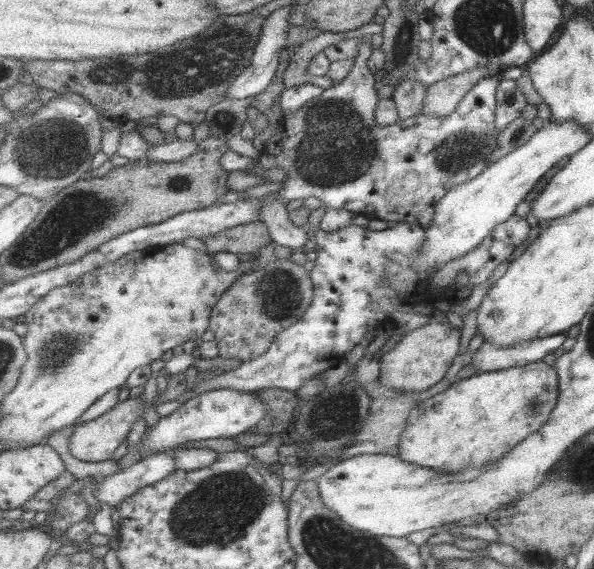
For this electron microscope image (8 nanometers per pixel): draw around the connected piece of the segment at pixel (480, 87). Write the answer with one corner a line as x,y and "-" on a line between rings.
366,39
366,41
362,41
359,45
356,64
352,66
350,74
342,82
323,90
320,96
310,99
303,107
300,107
294,113
289,113
284,116
278,124
273,126
273,135
268,140
268,143
266,143
266,153
272,154
278,160
278,167
284,168
287,171
287,178
283,182
280,182
284,186
277,192
277,196
283,199
284,203
315,197
322,201
328,210
348,210
349,212
365,216
368,220
405,221
426,229
429,228
429,220
433,219
433,212
436,210
438,200
441,200
441,197
447,194
452,188
457,188
465,184
468,180
480,175
480,172
484,172
487,166
491,164
490,160
486,160
486,157
490,155
490,152
496,146
496,137
500,133
496,130
496,126
494,126
494,113
496,113
496,87
498,86
501,73
494,71
488,77
481,78
478,82
475,82
474,86
468,90
462,97
462,100
456,105
454,112
446,116
428,116
424,115
424,112
420,112
419,115
414,115
409,119
398,120
392,126
380,127
378,126
378,120
376,120
376,109
378,109
378,103
380,103
381,97
375,87
376,72
372,72
368,68
368,58
370,56
372,56
372,40

